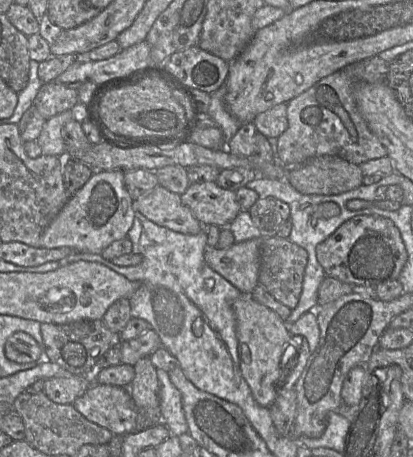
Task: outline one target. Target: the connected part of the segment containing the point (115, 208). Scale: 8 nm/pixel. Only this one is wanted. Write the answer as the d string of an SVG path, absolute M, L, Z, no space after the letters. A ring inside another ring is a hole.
M94 171L85 185L70 197L45 228L40 247L69 247L80 253L101 254L116 240L127 237L134 222L133 200L124 184L124 171Z

